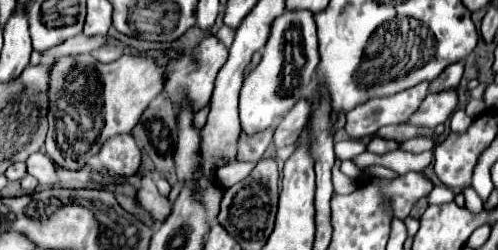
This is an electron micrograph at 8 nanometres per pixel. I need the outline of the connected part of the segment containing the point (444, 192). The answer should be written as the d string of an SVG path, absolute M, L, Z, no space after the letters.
M436 186L432 192L430 192L430 204L444 204L444 202L452 202L454 200L454 192L446 186Z

